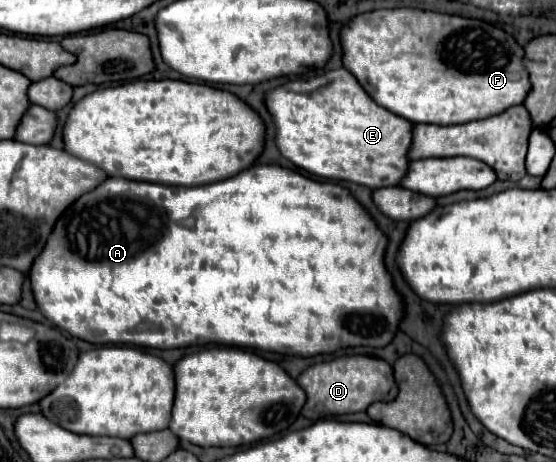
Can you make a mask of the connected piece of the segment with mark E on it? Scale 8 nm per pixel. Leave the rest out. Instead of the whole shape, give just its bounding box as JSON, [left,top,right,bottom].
[267,68,413,188]

